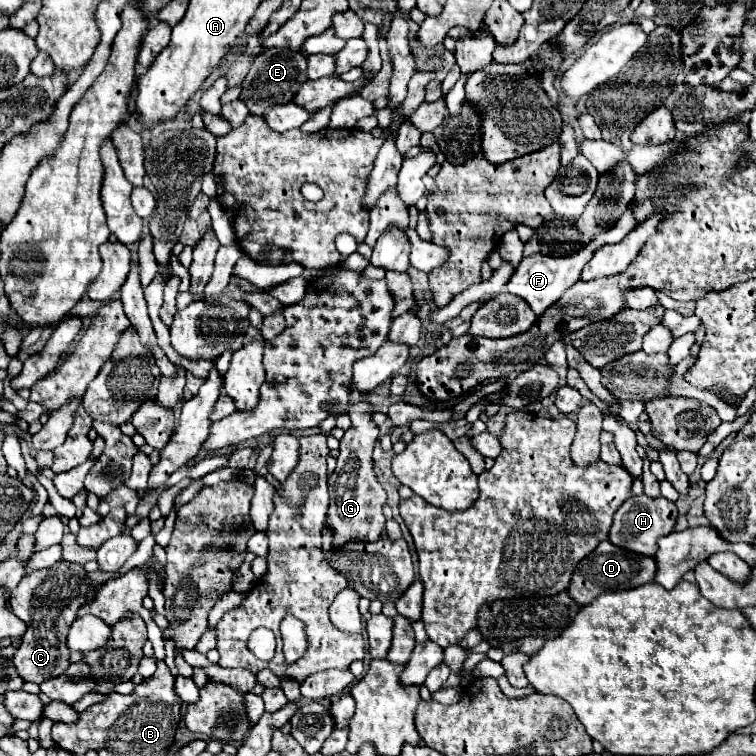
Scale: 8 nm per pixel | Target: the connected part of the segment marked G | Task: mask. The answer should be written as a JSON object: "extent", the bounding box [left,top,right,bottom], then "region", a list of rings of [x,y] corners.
{"extent":[326,392,386,548],"region":[[[362,392],[360,400],[350,404],[348,416],[352,426],[346,430],[344,438],[340,440],[340,456],[336,470],[328,478],[330,490],[330,508],[326,524],[334,530],[334,548],[342,548],[348,540],[378,540],[384,534],[384,516],[382,506],[386,504],[386,492],[378,484],[374,470],[372,470],[372,450],[378,440],[378,426],[374,422],[374,404],[366,398],[370,392]]]}

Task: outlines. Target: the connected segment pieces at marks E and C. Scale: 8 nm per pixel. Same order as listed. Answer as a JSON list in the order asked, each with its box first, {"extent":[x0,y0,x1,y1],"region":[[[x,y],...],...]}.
[{"extent":[240,50,308,116],"region":[[[264,50],[264,54],[258,54],[254,58],[248,76],[242,80],[240,100],[248,106],[250,114],[264,116],[266,110],[290,104],[294,100],[302,84],[308,82],[306,72],[308,72],[308,60],[302,50]]]},{"extent":[10,560,96,682],"region":[[[60,560],[56,562],[54,566],[50,568],[40,568],[40,570],[34,570],[30,574],[26,574],[22,578],[22,582],[10,592],[10,606],[12,606],[12,612],[24,620],[28,624],[28,630],[26,634],[22,636],[22,644],[20,648],[16,650],[14,654],[14,662],[16,662],[16,670],[20,672],[20,676],[26,680],[26,682],[44,682],[52,676],[60,676],[66,672],[66,668],[70,666],[70,648],[66,646],[66,636],[68,636],[68,630],[70,630],[70,624],[74,622],[80,606],[86,602],[88,594],[94,590],[96,586],[90,584],[88,580],[88,572],[84,570],[82,564],[74,564],[74,562],[68,562],[68,560]]]}]

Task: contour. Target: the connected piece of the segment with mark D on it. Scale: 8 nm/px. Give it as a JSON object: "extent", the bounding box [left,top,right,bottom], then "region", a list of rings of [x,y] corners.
{"extent":[568,540,656,606],"region":[[[604,540],[598,544],[594,552],[590,552],[574,570],[572,582],[568,586],[568,592],[572,592],[572,598],[580,602],[580,606],[590,604],[596,596],[604,592],[616,592],[616,590],[630,590],[648,582],[654,582],[656,576],[656,558],[654,556],[642,556],[630,550],[624,550],[620,546],[614,546],[610,540]]]}

